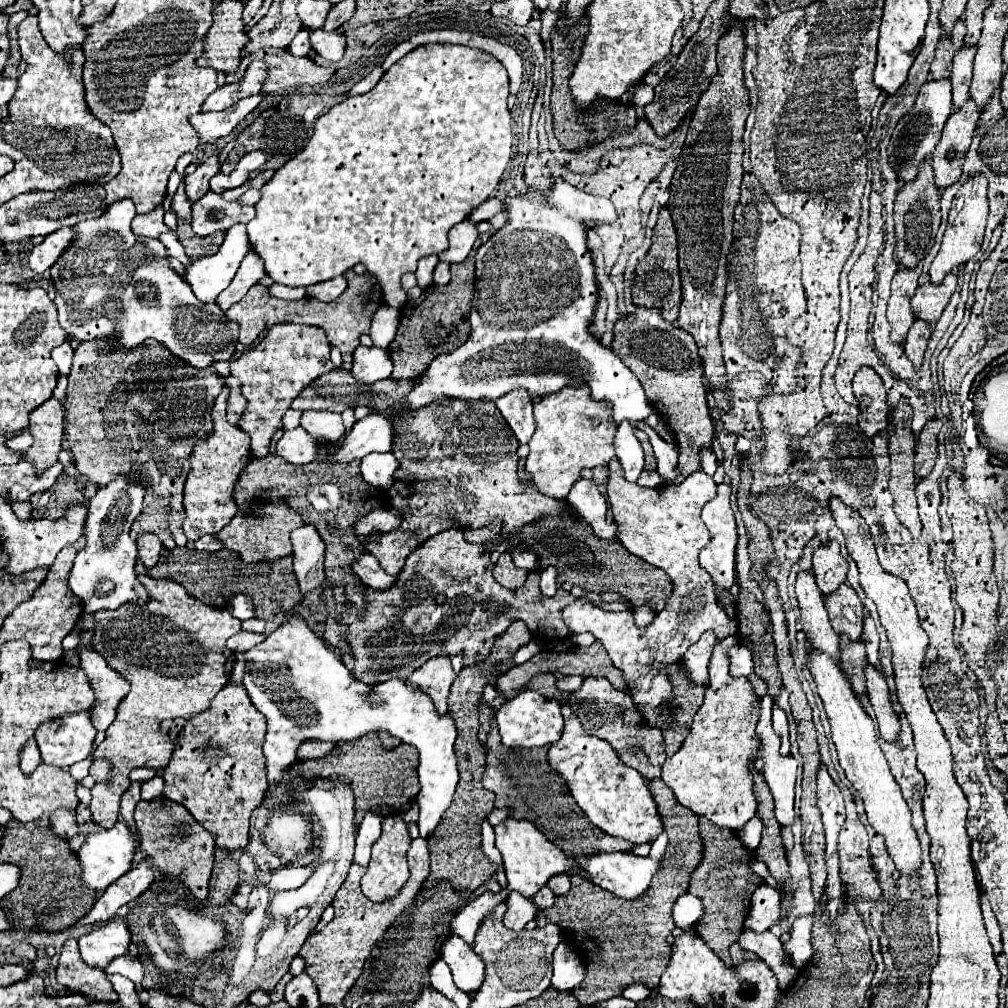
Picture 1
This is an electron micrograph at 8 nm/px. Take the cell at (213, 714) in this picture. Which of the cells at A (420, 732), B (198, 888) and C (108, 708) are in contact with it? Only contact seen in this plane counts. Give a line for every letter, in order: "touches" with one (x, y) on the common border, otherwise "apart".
A: touches (265, 731)
B: touches (193, 817)
C: apart

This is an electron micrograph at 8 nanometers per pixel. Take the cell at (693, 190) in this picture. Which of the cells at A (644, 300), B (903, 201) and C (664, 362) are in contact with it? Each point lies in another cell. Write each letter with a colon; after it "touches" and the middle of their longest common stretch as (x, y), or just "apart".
A: touches (678, 261)
B: apart
C: touches (697, 348)

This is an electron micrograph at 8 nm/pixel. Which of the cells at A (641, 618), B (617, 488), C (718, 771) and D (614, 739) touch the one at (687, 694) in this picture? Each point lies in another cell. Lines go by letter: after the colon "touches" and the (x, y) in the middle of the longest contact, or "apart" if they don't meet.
A: apart
B: touches (673, 693)
C: touches (690, 725)
D: touches (664, 744)

